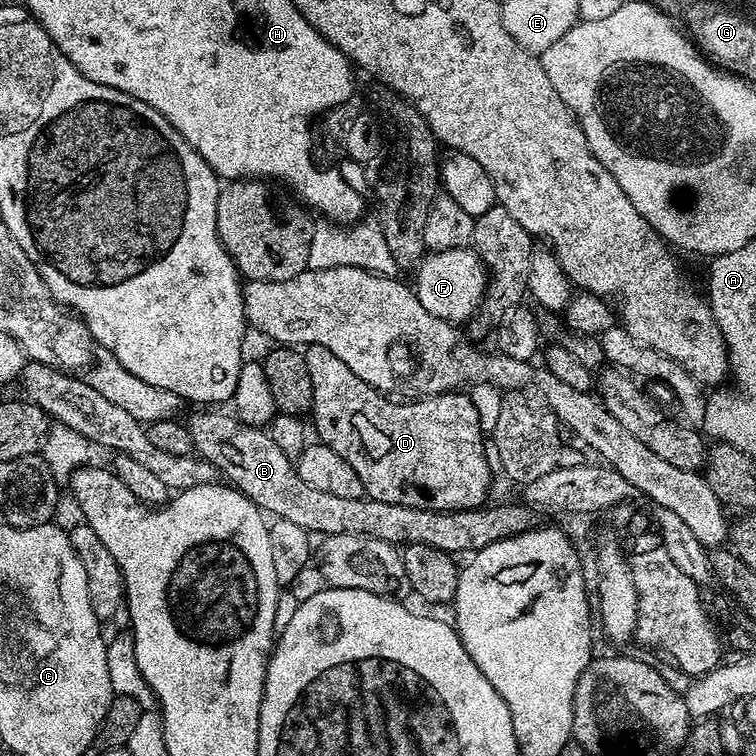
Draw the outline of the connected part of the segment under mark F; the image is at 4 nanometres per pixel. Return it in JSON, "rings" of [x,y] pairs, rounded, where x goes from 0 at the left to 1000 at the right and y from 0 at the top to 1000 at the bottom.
{"rings":[[[624,325],[566,333],[549,356],[548,364],[548,385],[558,406],[574,415],[574,421],[585,421],[591,429],[604,431],[623,423],[635,411],[648,374],[647,361]]]}

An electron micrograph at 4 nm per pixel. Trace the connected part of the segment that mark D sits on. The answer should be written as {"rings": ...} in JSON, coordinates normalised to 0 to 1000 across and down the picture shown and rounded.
{"rings":[[[406,456],[401,462],[405,474],[405,489],[410,489],[410,505],[415,505],[415,532],[410,546],[410,561],[418,565],[422,586],[437,590],[437,595],[446,598],[450,604],[458,606],[458,611],[463,611],[463,616],[468,620],[468,627],[474,627],[474,632],[479,632],[479,643],[481,644],[481,655],[489,661],[500,664],[521,664],[526,669],[542,669],[553,675],[574,675],[575,677],[604,677],[612,672],[636,671],[646,660],[646,644],[651,640],[651,619],[646,615],[646,603],[640,599],[640,582],[643,587],[643,573],[638,563],[634,562],[632,546],[628,541],[623,526],[612,517],[586,519],[578,524],[563,524],[560,526],[546,528],[544,532],[530,532],[524,526],[515,526],[507,519],[499,519],[497,515],[488,511],[484,505],[479,505],[479,500],[474,500],[474,495],[468,495],[468,489],[463,489],[463,484],[458,484],[458,479],[452,479],[452,474],[447,474],[447,468],[437,468],[437,463],[431,463],[431,458]]]}

